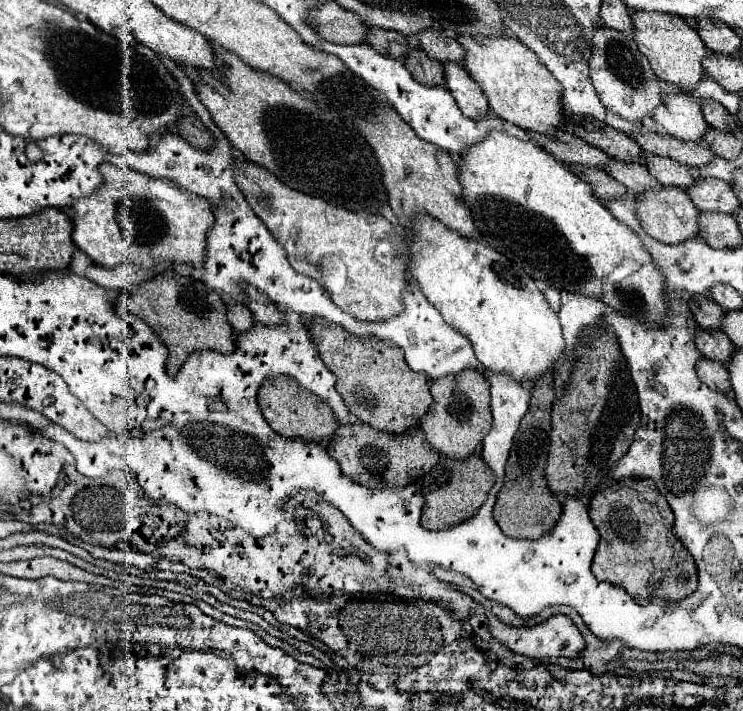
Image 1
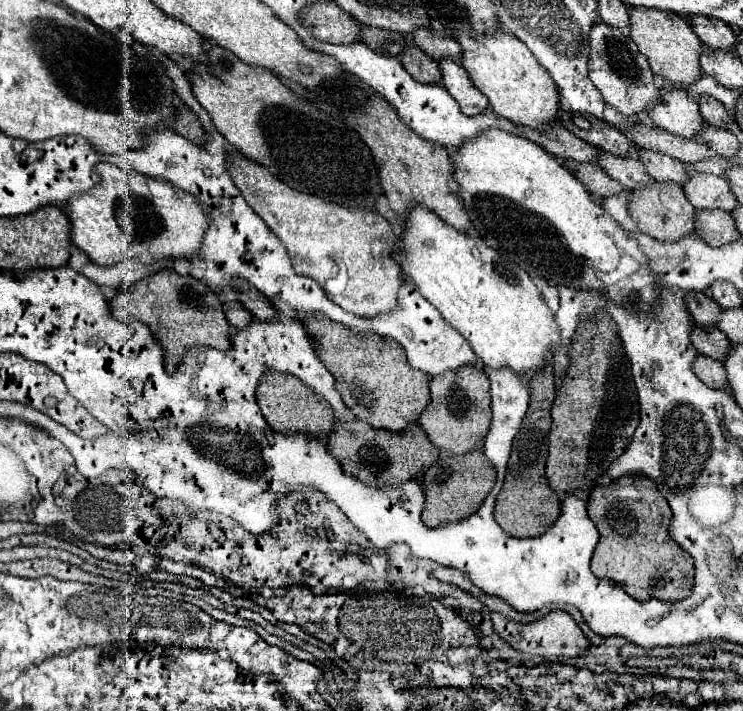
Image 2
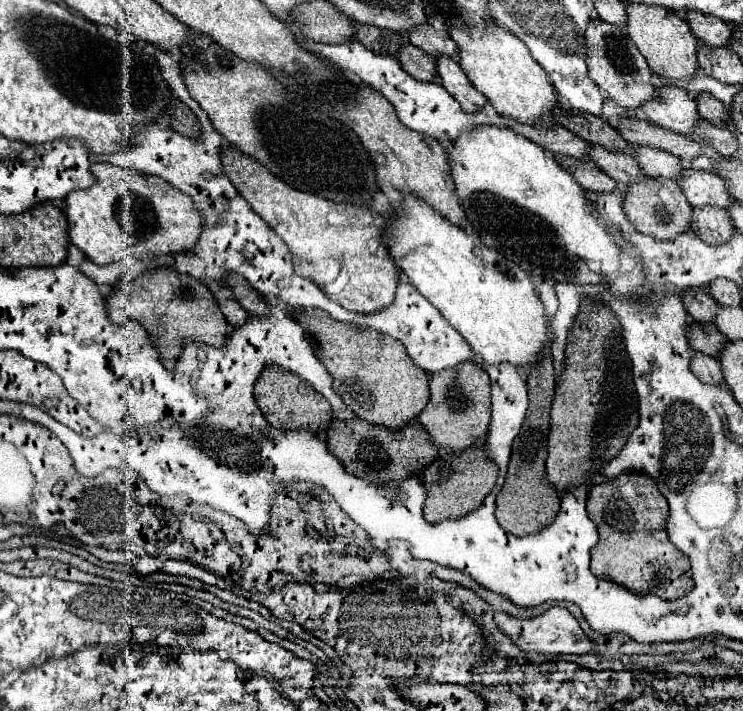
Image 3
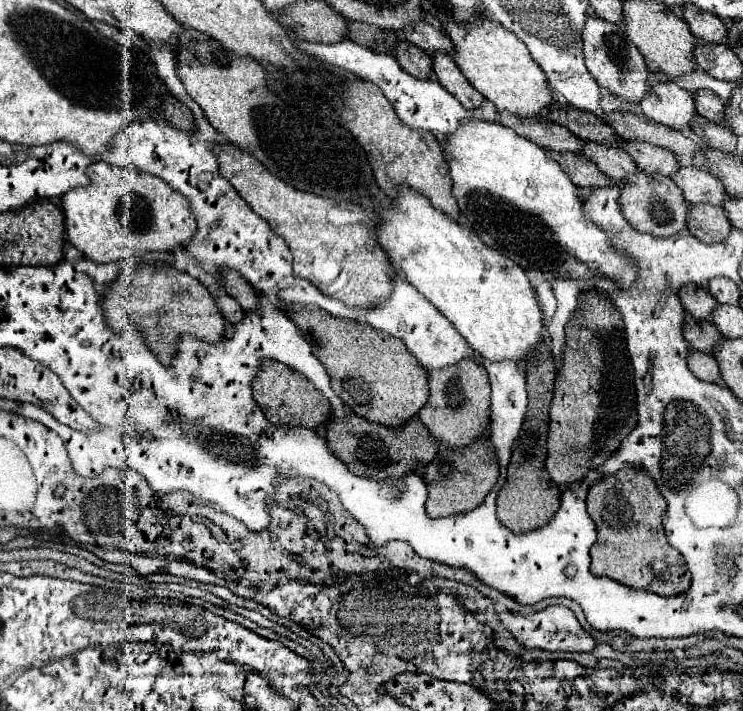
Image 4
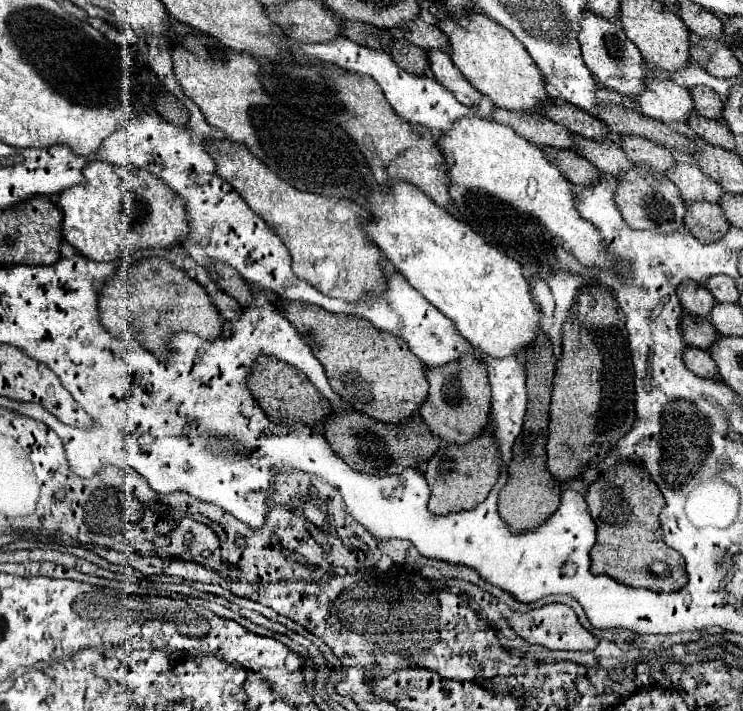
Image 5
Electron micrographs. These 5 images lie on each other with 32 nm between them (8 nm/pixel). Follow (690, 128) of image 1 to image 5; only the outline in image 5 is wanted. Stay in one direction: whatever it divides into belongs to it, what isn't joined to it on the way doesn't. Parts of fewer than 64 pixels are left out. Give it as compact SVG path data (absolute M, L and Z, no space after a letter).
M650 80L644 92L636 96L640 110L662 122L686 122L688 114L694 110L692 96L686 88L678 86L674 80Z

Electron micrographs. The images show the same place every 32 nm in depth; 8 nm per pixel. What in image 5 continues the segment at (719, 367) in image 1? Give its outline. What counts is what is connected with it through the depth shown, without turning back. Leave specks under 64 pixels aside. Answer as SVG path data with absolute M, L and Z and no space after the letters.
M686 348L684 350L684 364L688 370L692 370L696 376L716 376L718 374L718 368L714 364L714 360L710 358L708 352L700 350L700 348Z

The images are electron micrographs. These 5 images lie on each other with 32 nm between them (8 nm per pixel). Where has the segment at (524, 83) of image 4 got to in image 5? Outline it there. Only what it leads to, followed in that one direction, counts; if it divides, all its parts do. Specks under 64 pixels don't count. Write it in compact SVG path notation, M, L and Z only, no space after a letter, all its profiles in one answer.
M472 10L466 18L448 18L444 22L438 22L438 28L448 36L452 62L466 76L466 80L472 82L478 92L490 96L496 106L532 112L538 108L540 100L548 98L542 84L542 74L530 60L530 54L524 50L522 42L518 42L498 22Z

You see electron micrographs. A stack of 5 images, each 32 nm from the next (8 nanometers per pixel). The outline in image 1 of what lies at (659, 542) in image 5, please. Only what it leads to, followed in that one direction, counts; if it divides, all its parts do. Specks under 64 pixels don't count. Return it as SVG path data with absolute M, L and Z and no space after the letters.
M624 478L596 492L588 514L600 532L600 544L592 560L592 572L598 580L624 588L642 604L654 598L678 602L696 590L694 558L672 534L674 514L652 480Z

